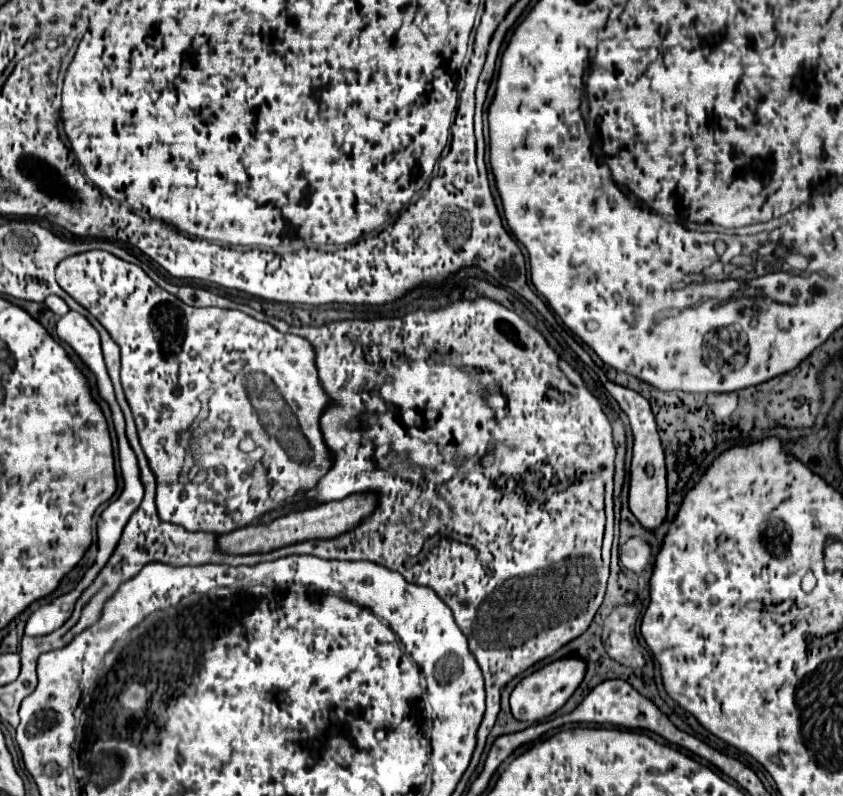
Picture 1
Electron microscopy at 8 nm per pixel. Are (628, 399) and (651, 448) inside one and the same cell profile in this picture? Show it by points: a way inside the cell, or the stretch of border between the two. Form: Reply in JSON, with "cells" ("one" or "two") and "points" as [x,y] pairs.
{"cells":"one","points":[[634,411],[639,429]]}

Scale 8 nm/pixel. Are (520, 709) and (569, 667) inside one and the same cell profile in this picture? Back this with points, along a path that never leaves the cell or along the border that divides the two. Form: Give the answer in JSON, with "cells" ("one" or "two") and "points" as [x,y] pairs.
{"cells":"one","points":[[523,715],[539,708],[545,694]]}

